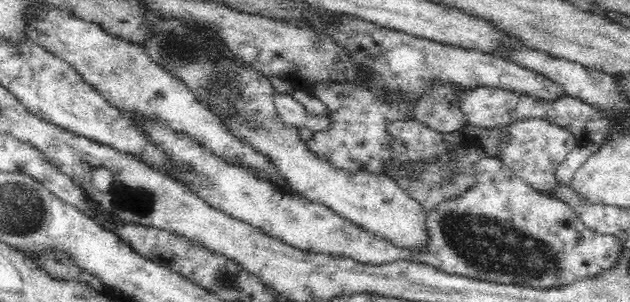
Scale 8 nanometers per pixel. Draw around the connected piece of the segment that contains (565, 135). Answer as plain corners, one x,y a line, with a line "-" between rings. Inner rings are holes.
540,118
520,120
511,126
506,126
505,129
509,131
511,140
502,151
504,154
501,157
502,163
512,169
520,179
534,188
536,192
544,196
556,197
558,191
555,189
559,184
559,181
556,180
556,169
578,145
574,134
566,128

